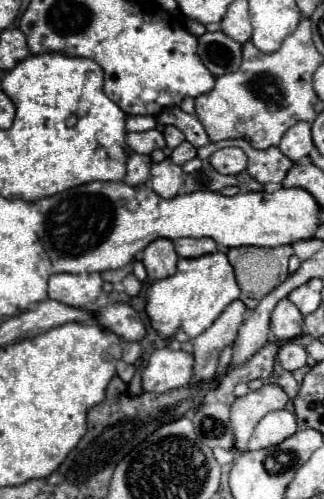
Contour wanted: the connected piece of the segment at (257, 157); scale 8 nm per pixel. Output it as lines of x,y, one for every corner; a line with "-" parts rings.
244,138
210,143
197,149
197,157
205,161
216,150
229,146
238,146
246,152
246,156
248,156
248,174
260,184
270,184
270,182
282,184
286,172
292,168
292,160
288,160
280,152
280,148
272,146
268,150
254,150

